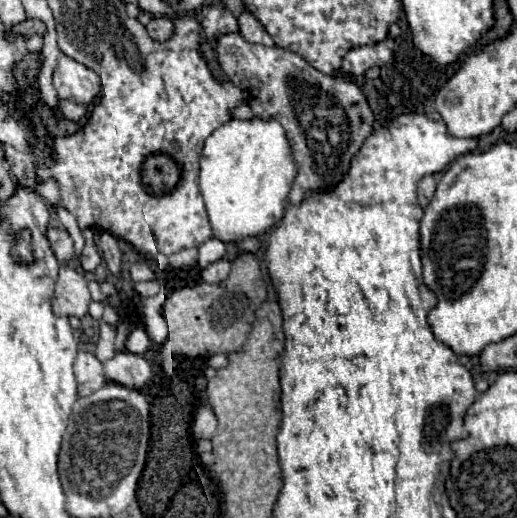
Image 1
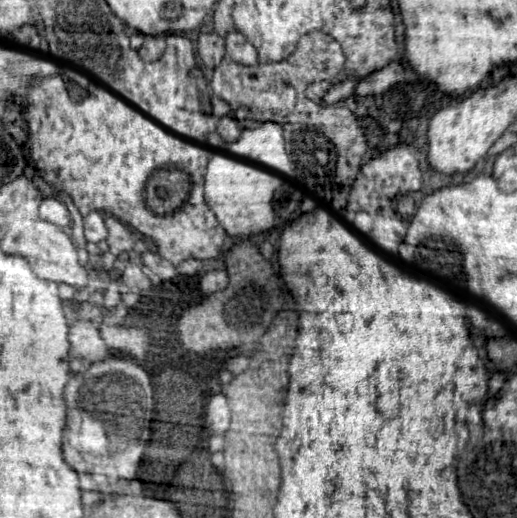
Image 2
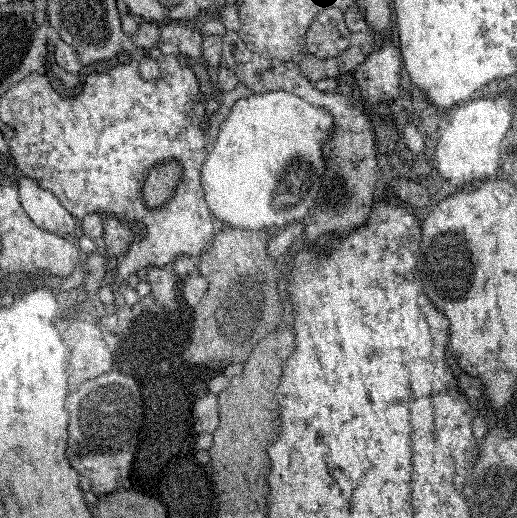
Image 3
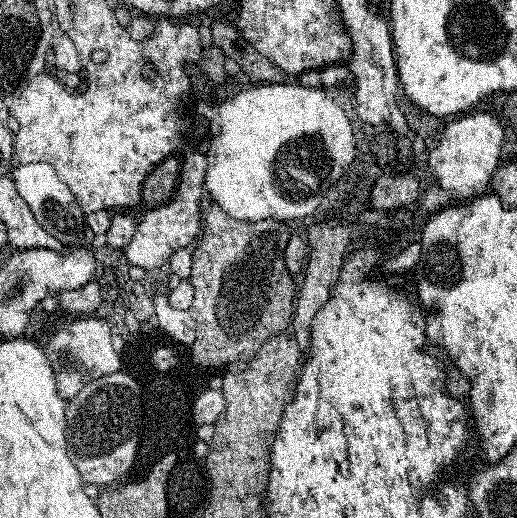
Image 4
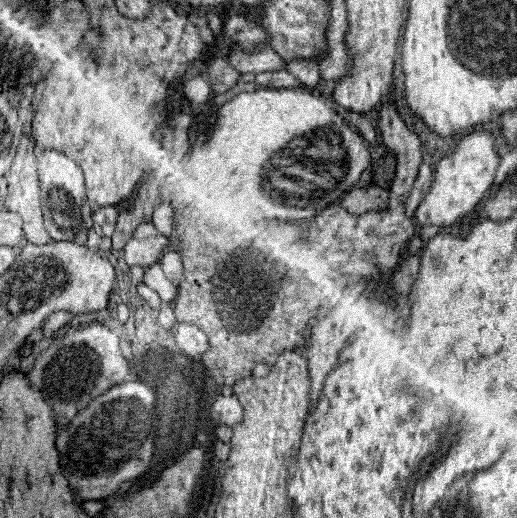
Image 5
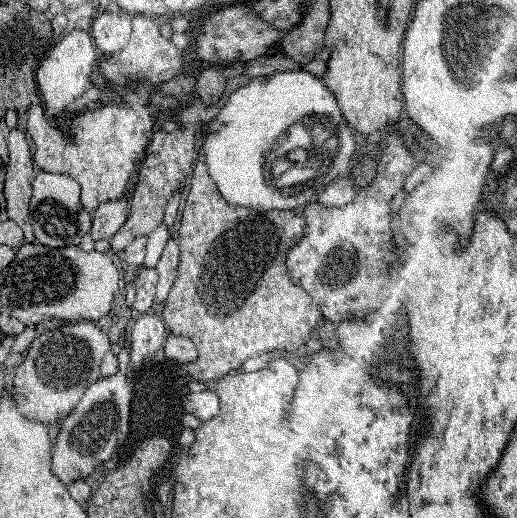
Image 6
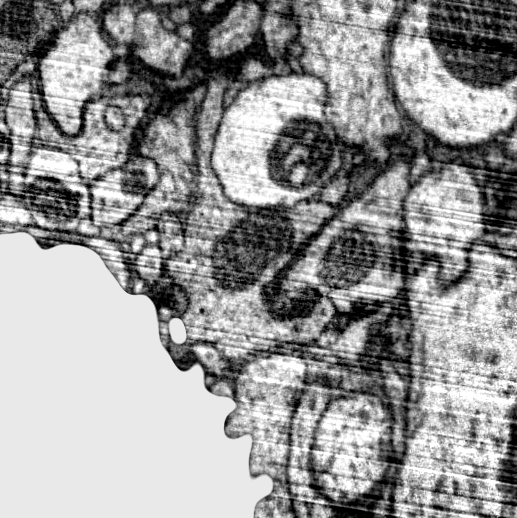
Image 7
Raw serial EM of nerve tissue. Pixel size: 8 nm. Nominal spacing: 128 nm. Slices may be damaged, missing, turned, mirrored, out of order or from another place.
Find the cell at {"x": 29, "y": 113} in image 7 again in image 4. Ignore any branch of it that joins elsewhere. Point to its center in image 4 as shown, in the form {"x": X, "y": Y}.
{"x": 24, "y": 233}

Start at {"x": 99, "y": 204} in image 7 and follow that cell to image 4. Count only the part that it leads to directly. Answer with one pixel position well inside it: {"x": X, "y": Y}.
{"x": 100, "y": 221}

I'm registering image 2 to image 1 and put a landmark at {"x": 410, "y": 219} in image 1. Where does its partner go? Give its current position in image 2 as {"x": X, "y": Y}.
{"x": 395, "y": 242}

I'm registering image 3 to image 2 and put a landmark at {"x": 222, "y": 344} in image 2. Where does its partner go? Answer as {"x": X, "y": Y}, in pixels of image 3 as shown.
{"x": 210, "y": 355}

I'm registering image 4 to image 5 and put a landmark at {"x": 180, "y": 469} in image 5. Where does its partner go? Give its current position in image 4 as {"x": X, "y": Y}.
{"x": 162, "y": 459}

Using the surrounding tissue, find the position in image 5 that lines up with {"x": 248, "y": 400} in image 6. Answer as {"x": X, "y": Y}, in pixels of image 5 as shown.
{"x": 270, "y": 403}

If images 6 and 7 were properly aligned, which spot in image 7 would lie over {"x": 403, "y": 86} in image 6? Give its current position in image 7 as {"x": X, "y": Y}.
{"x": 392, "y": 78}

